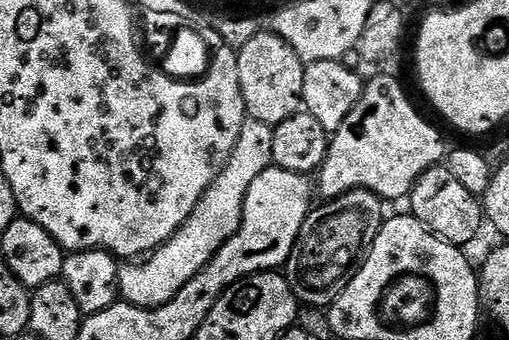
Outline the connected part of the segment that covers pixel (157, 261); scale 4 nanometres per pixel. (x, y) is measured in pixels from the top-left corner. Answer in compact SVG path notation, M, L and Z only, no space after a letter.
M251 119L245 120L242 135L227 167L202 195L190 219L186 219L183 227L143 263L128 263L121 268L120 297L123 300L129 305L141 305L143 309L155 309L164 305L174 299L174 295L178 295L178 291L182 291L182 287L194 279L194 275L201 273L216 252L240 230L246 191L250 191L250 183L254 183L254 179L258 179L258 175L262 175L262 171L272 165L272 131L273 126Z

